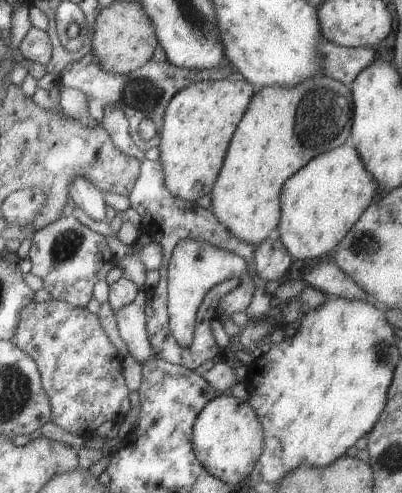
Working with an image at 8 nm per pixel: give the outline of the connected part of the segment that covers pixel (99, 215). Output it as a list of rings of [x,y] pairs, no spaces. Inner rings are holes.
[[[77,177],[68,186],[71,204],[81,208],[93,220],[109,221],[106,215],[107,203],[104,191],[84,178]]]

